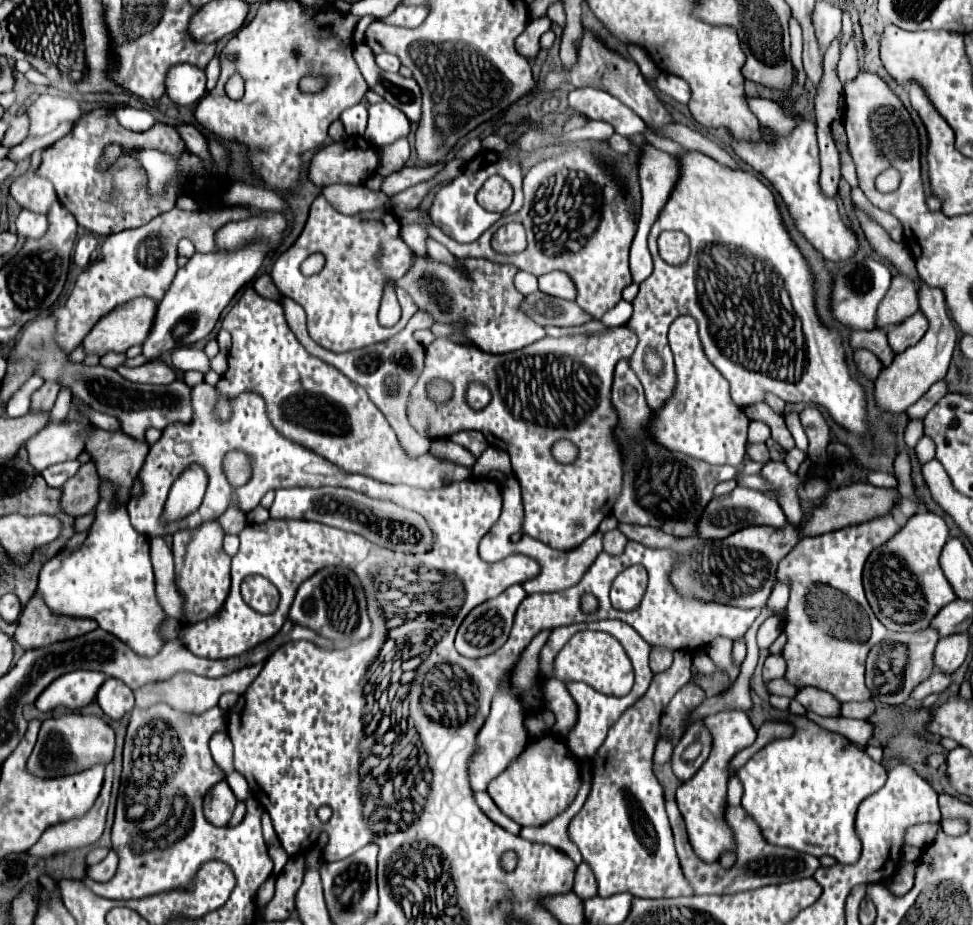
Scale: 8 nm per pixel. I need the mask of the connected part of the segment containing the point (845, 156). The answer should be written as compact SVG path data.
M838 143L837 148L840 154L841 175L849 183L851 187L858 186L856 169L852 157L847 146L843 143Z

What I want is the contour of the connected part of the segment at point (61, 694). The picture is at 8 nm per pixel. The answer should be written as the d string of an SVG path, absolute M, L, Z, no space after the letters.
M75 670L75 672L63 674L55 682L51 682L51 686L43 690L43 694L39 694L39 698L35 700L35 706L39 712L49 712L51 708L57 708L57 706L79 710L95 698L103 682L105 682L103 672Z

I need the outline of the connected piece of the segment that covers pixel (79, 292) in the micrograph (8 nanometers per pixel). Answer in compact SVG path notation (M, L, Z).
M173 208L157 218L153 222L133 228L133 230L123 230L117 234L111 234L105 238L101 250L103 258L89 264L77 278L75 288L65 302L65 306L57 308L53 314L57 318L57 344L65 348L65 352L73 352L75 346L89 334L89 330L109 314L113 308L139 298L139 296L149 296L155 300L161 300L171 286L175 272L177 272L177 242L181 238L189 238L195 244L201 242L201 246L207 246L207 252L215 252L215 230L221 228L223 224L231 220L245 220L253 216L247 208L227 208L219 210L213 214L207 212L183 212L179 208Z

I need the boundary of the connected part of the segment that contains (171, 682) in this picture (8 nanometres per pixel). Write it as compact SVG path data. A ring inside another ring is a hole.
M263 662L241 668L239 672L233 672L229 676L223 678L203 678L197 674L173 674L169 680L163 682L151 682L147 686L141 686L139 690L135 690L135 706L139 708L149 708L155 702L167 702L169 706L173 706L175 710L181 712L191 712L191 714L203 714L205 710L217 706L217 700L223 692L237 692L243 694L247 690L247 686L257 678L257 674L261 672Z

